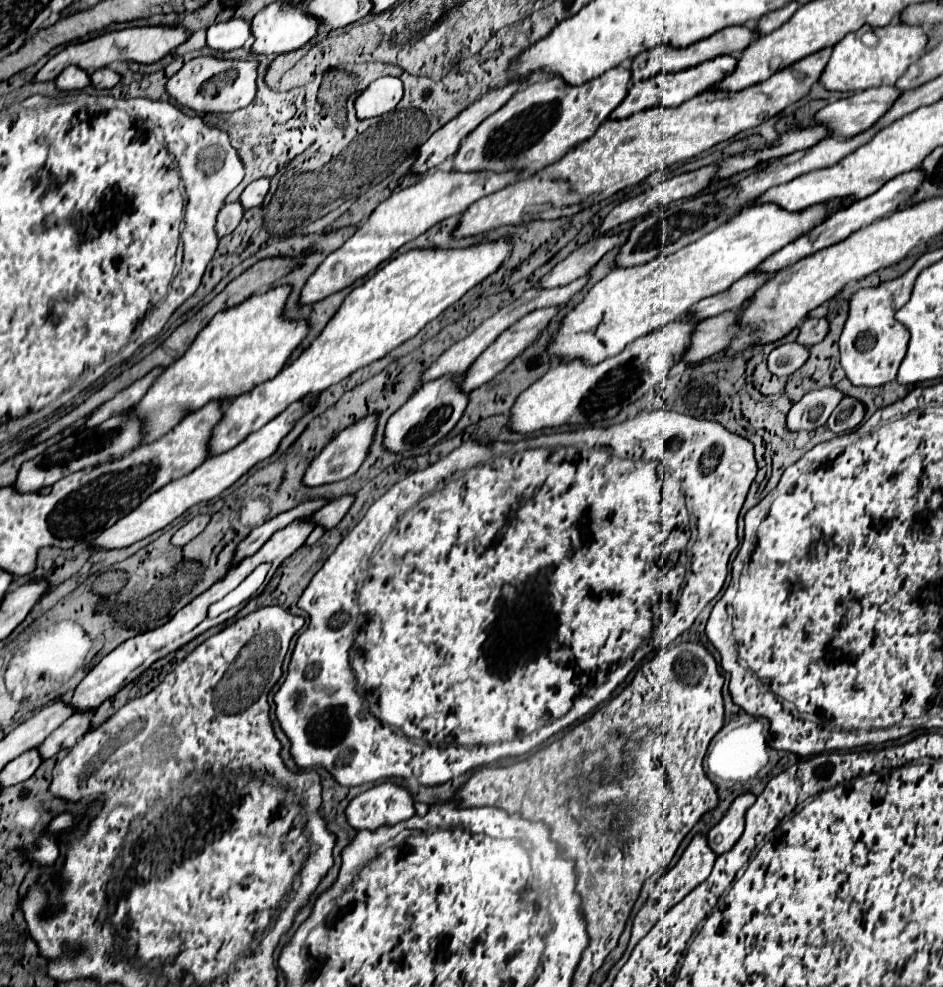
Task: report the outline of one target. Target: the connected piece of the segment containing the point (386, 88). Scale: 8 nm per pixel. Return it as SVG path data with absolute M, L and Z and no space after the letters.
M385 76L369 84L369 88L357 98L355 110L357 118L375 118L385 112L395 110L399 100L403 98L403 84L399 78Z

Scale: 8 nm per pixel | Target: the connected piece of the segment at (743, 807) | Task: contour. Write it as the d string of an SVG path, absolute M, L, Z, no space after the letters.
M741 794L733 800L731 808L727 810L727 814L723 816L723 820L711 828L711 832L707 834L707 844L709 848L713 848L715 856L721 856L725 852L729 852L729 848L733 848L733 844L741 838L743 834L743 826L745 826L745 812L755 804L755 796L753 794Z

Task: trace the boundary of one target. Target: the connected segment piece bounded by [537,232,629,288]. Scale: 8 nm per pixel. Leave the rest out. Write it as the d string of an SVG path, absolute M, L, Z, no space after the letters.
M621 232L617 236L599 236L589 240L587 244L573 250L565 260L561 260L545 278L539 280L537 288L557 288L565 286L581 276L587 276L587 272L615 246L621 246L627 240L629 232Z

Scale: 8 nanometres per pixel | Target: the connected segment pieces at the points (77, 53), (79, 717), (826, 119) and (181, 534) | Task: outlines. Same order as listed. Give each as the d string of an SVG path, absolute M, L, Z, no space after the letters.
M143 26L143 28L125 28L125 30L115 30L115 32L107 32L101 34L97 38L91 38L87 42L81 44L71 44L67 48L63 48L57 56L53 56L35 76L35 82L45 82L45 80L53 80L59 76L59 72L63 72L67 66L79 66L83 70L87 70L89 74L109 66L115 60L125 60L125 62L141 62L141 64L153 64L157 60L161 60L163 56L167 56L169 52L173 52L177 46L181 46L191 34L181 28L181 26Z
M93 710L91 712L79 712L79 714L71 714L41 746L39 746L39 752L41 752L41 760L49 760L53 758L59 750L67 750L67 748L73 748L75 742L89 732L89 720L93 716Z
M895 86L869 88L865 92L857 92L849 98L825 106L815 116L815 122L825 124L833 134L843 134L851 138L877 124L877 120L893 106L899 96L901 92L897 92Z
M199 514L199 516L195 516L193 520L189 520L185 526L181 526L181 528L173 534L171 544L173 544L173 546L185 546L189 540L193 540L197 534L201 534L207 524L209 524L209 514Z

